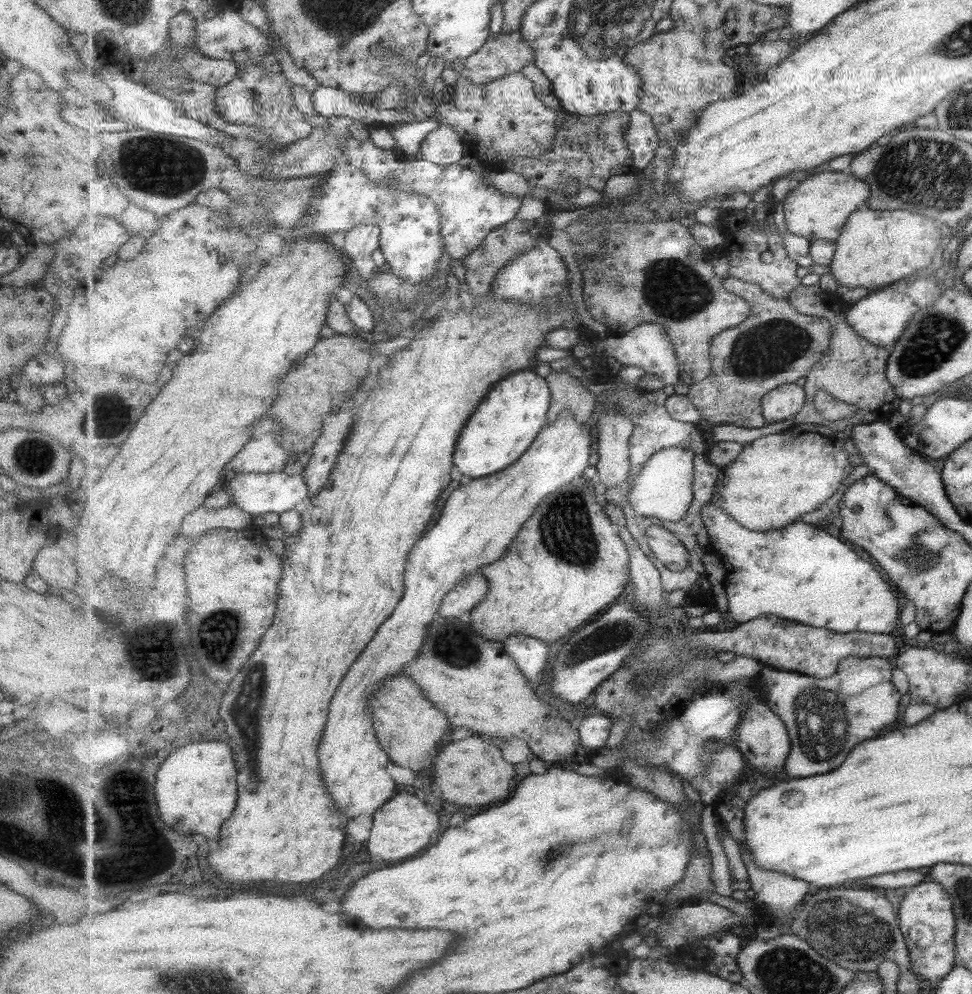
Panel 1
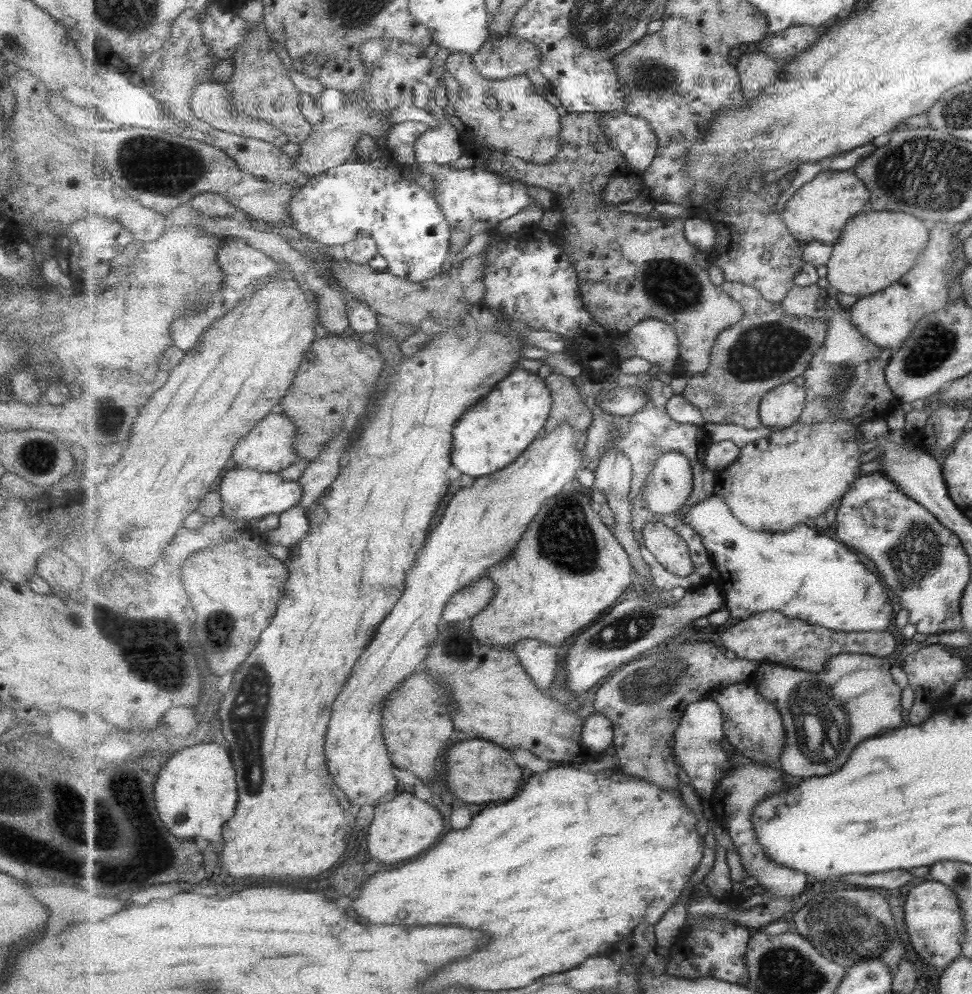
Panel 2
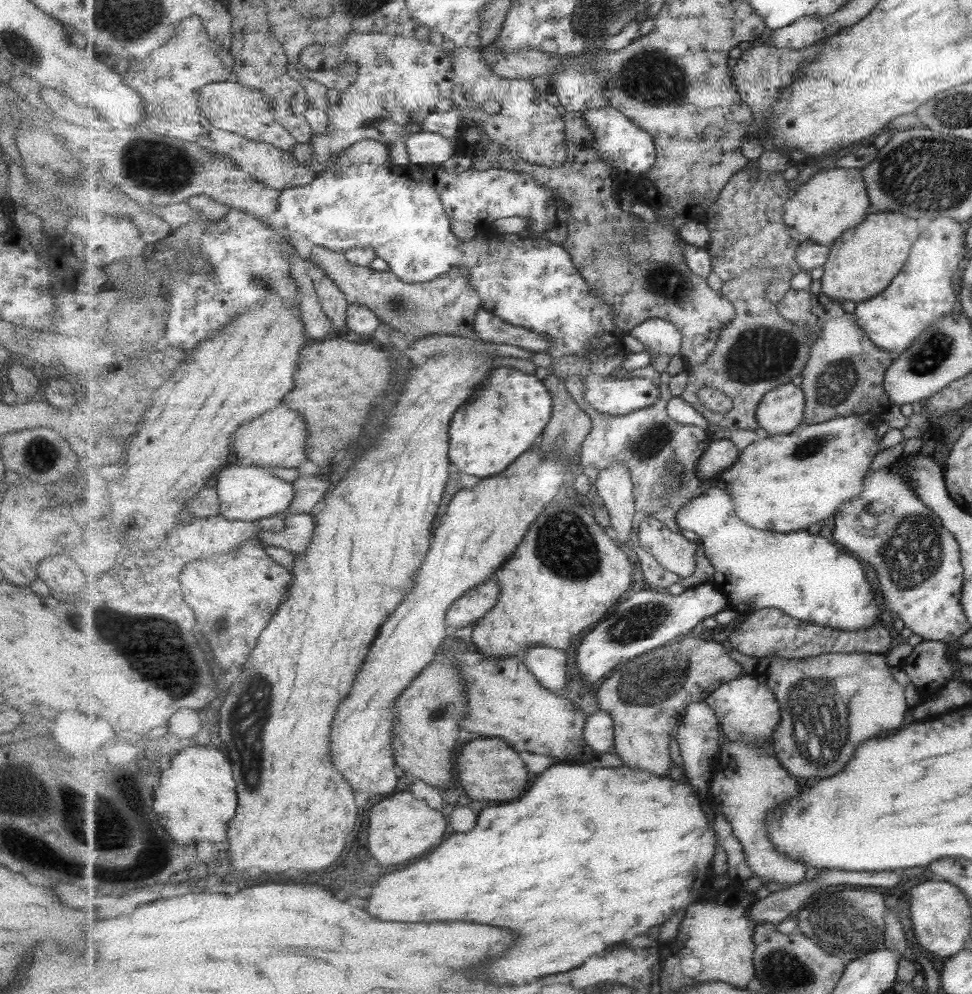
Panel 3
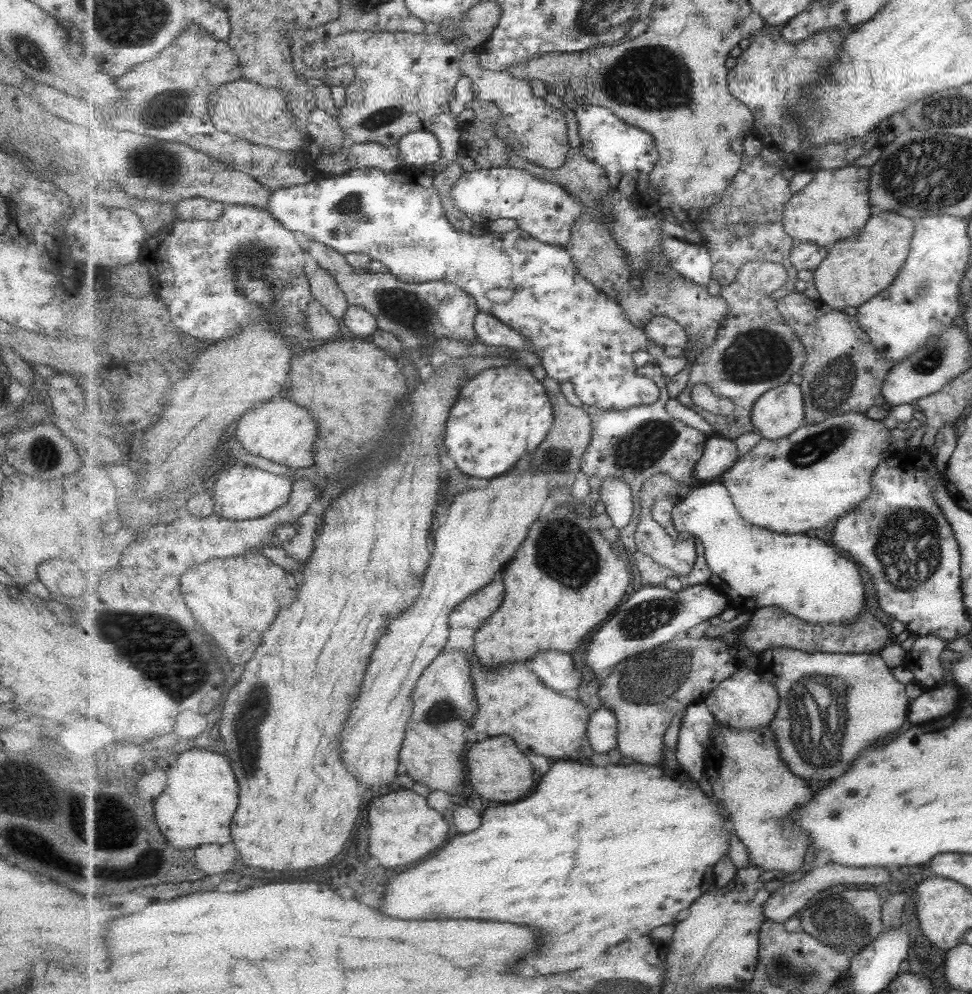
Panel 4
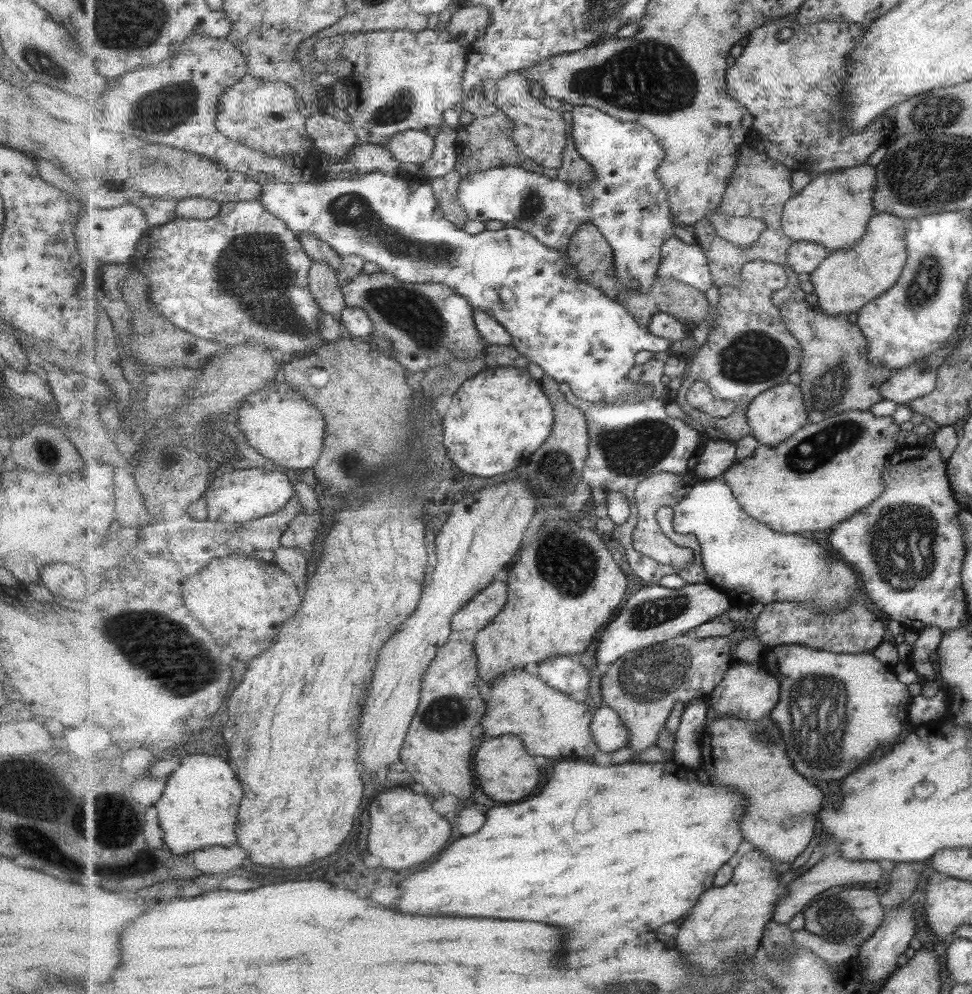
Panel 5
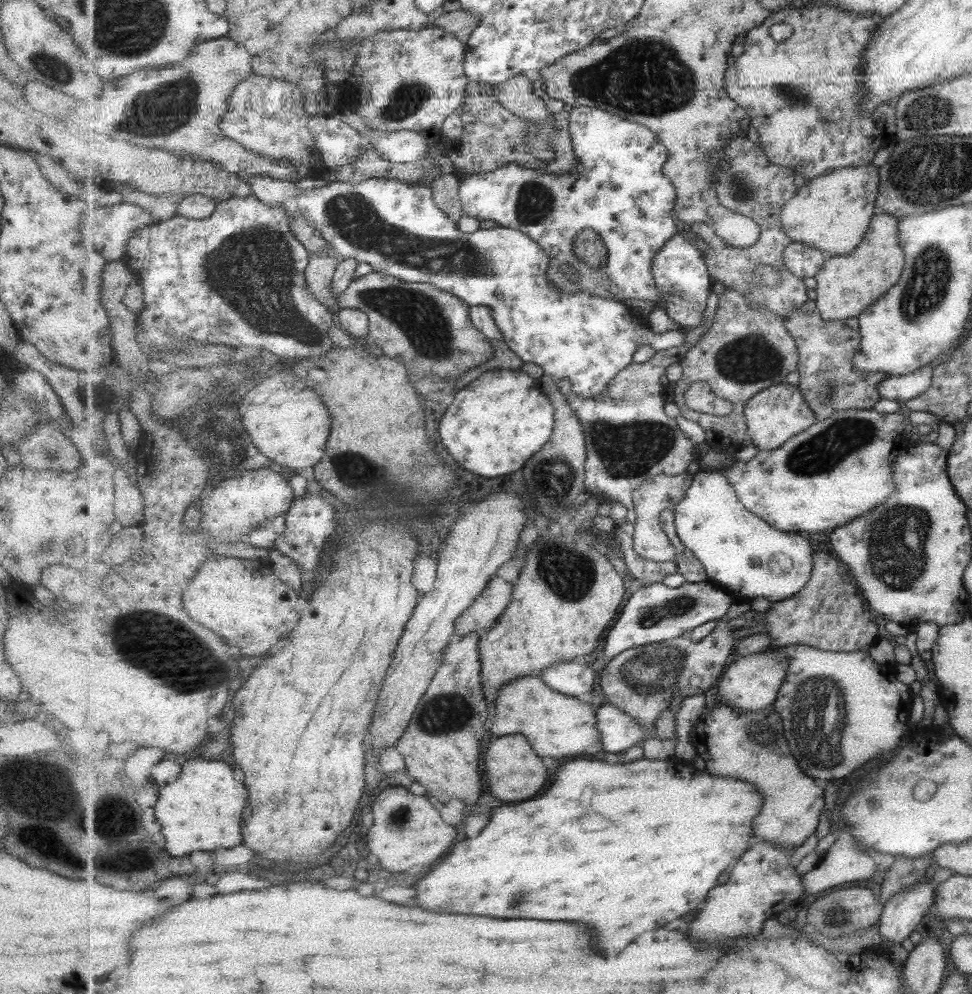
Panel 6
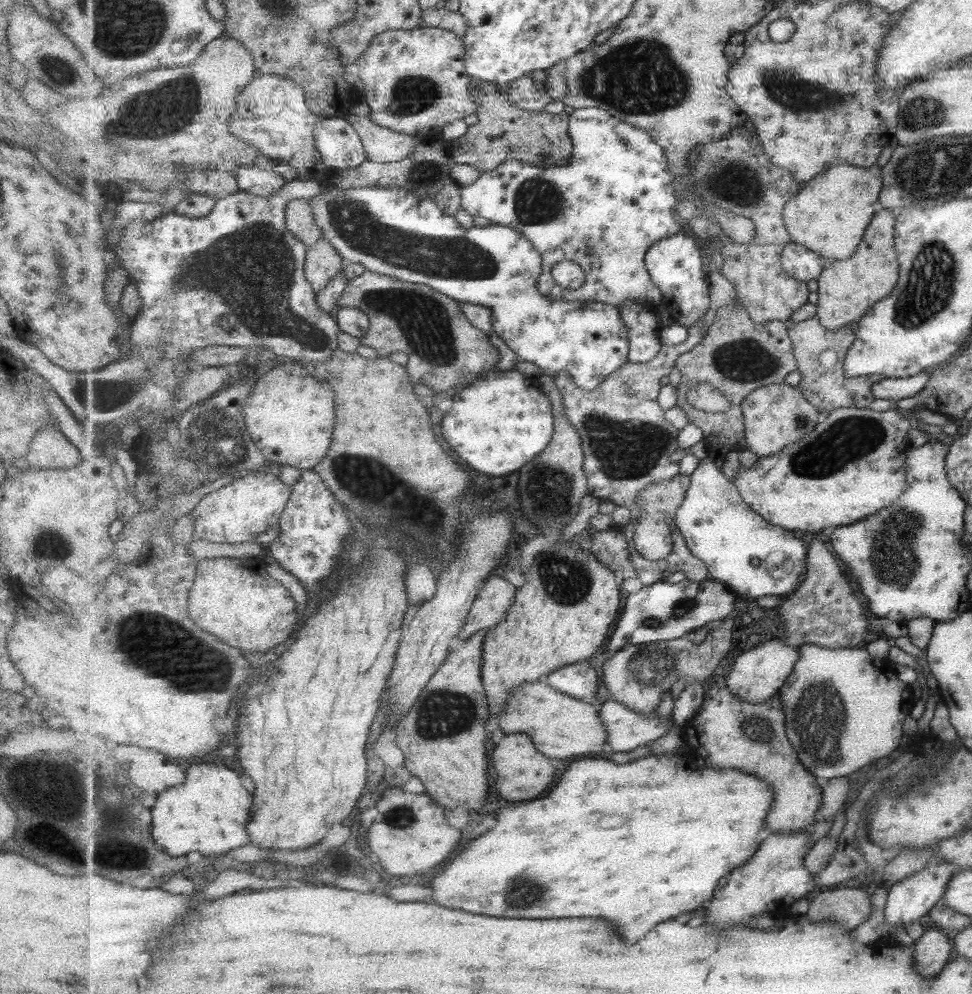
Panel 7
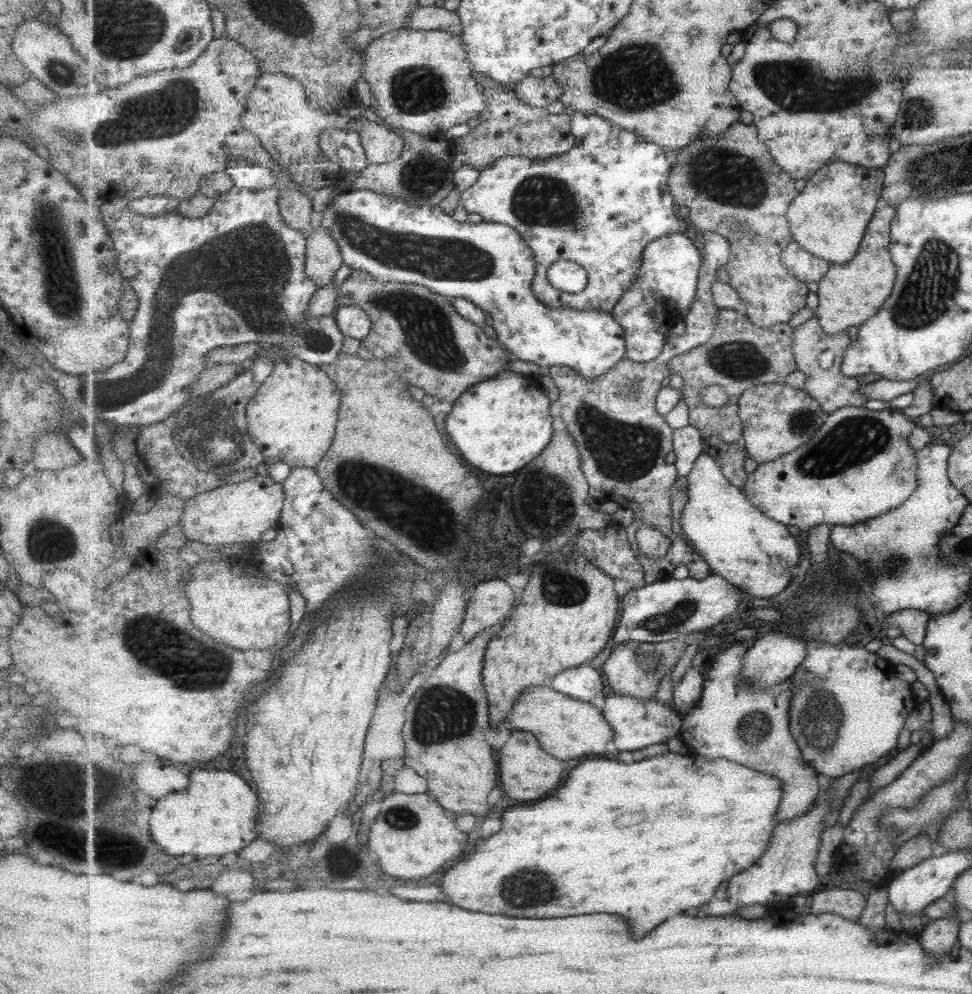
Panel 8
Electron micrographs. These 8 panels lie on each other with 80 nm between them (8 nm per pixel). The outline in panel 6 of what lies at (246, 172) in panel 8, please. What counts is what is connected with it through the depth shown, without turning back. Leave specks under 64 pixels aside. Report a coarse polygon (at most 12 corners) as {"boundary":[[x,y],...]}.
{"boundary":[[251,175],[344,261],[486,306],[509,348],[584,398],[653,332],[563,292],[528,233],[465,233],[390,178],[307,191]]}

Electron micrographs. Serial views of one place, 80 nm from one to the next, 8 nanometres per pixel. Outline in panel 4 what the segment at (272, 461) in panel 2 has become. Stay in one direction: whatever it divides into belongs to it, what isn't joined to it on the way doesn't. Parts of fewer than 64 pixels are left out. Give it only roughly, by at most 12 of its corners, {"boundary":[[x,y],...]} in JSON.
{"boundary":[[286,397],[234,427],[247,451],[301,471],[316,466],[320,426]]}

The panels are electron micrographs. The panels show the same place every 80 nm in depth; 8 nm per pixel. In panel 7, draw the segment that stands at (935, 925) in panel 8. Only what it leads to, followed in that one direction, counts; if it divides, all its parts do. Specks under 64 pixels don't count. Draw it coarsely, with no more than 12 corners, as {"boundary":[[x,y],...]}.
{"boundary":[[929,929],[913,942],[917,972],[933,978],[951,954],[951,938]]}

